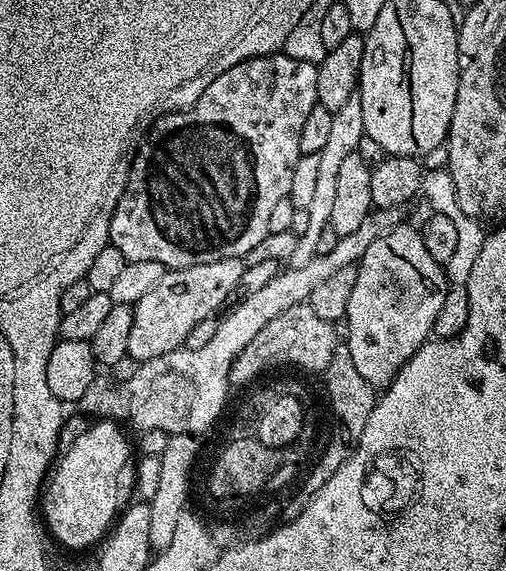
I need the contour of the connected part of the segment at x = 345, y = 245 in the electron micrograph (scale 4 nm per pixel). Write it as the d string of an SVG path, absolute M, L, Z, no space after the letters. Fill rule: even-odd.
M374 208L369 217L363 219L355 231L351 231L351 235L338 237L331 251L318 253L302 265L282 268L275 279L271 279L271 283L259 287L259 291L254 293L245 293L241 305L235 306L225 318L222 316L218 320L215 335L211 335L211 340L205 346L194 349L182 347L167 351L167 355L159 355L159 359L140 362L127 382L128 420L133 421L134 430L158 429L172 435L205 428L213 415L219 413L217 408L221 404L222 394L231 389L229 372L243 347L247 347L247 343L251 343L251 339L255 339L255 335L267 323L271 323L275 315L287 311L287 307L306 304L311 291L315 291L315 287L334 271L339 271L339 267L356 265L377 237L402 224L401 214L400 208Z

